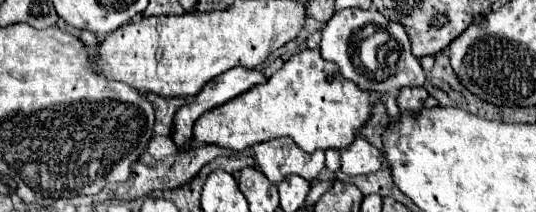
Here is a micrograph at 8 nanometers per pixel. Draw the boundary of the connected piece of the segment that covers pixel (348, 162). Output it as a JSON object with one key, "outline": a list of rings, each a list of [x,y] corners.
{"outline":[[[357,136],[349,146],[339,148],[339,156],[341,156],[341,170],[347,176],[371,174],[377,172],[383,164],[381,152],[361,136]]]}

